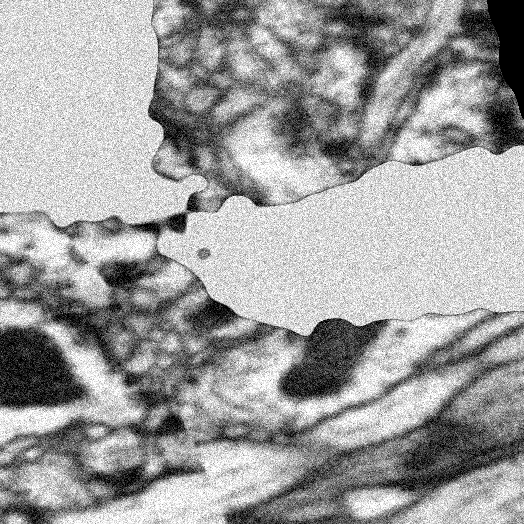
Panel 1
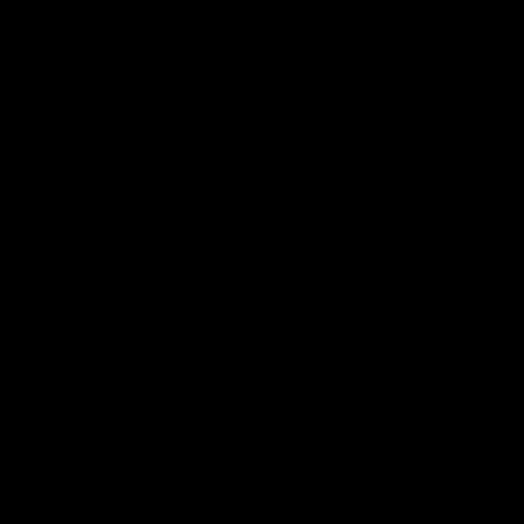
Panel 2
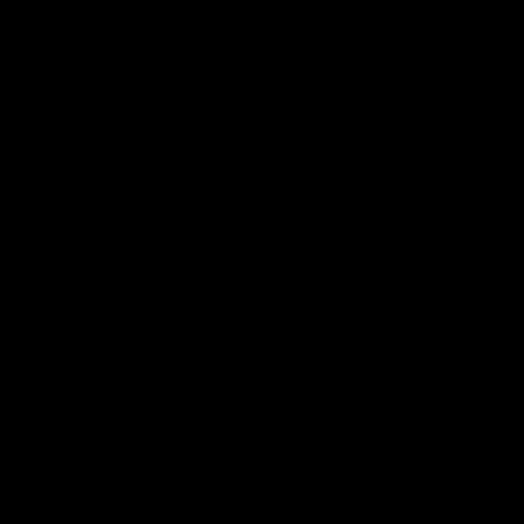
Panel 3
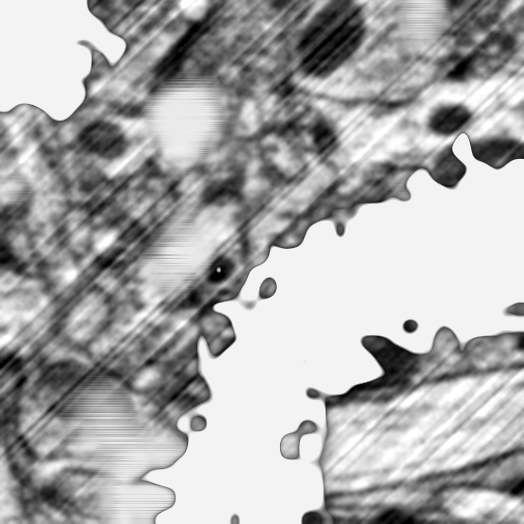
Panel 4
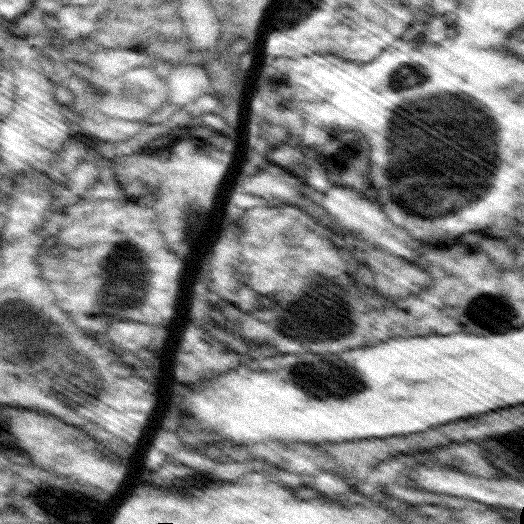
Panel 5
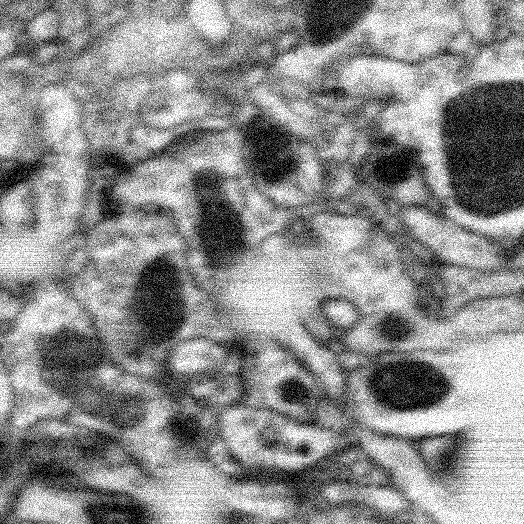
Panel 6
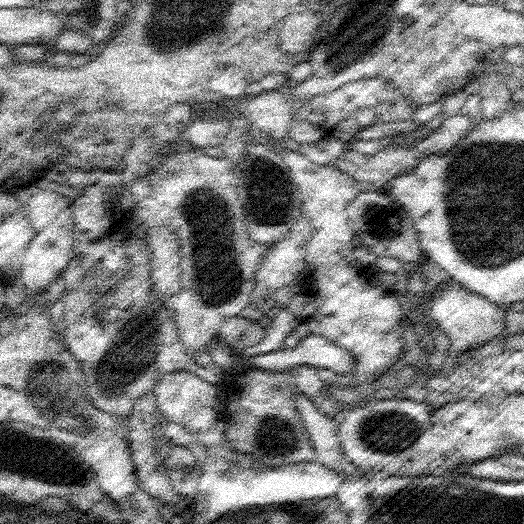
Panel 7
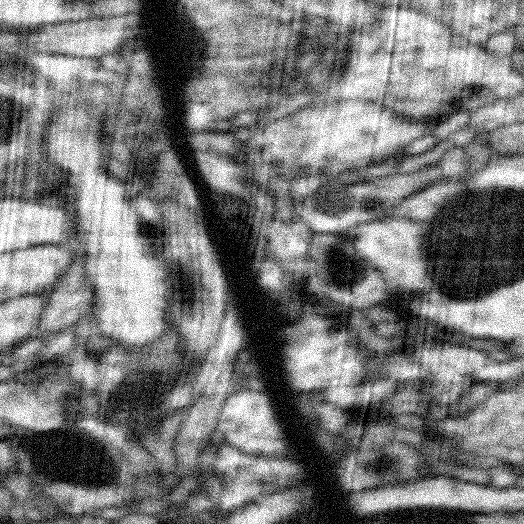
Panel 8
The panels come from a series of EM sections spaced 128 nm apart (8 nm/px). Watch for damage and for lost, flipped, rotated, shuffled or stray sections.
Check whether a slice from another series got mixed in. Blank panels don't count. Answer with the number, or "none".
none

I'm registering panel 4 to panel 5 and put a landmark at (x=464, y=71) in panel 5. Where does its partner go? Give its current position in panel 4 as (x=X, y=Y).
(x=508, y=105)

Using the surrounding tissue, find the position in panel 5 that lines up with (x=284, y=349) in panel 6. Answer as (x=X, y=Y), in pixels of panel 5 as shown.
(x=197, y=329)

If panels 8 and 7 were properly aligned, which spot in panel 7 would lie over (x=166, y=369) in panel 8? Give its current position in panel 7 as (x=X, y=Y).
(x=136, y=356)

